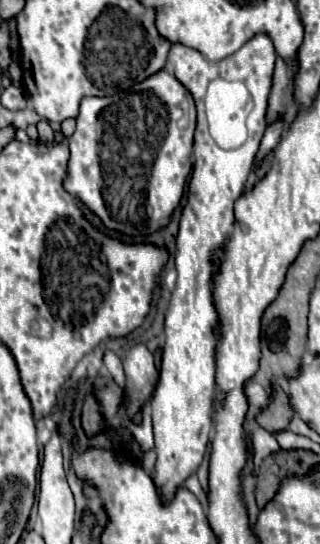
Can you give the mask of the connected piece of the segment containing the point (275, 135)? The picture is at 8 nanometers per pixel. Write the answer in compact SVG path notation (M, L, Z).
M275 122L273 126L269 126L265 130L265 136L261 140L261 146L259 146L259 156L267 156L281 140L281 132L283 132L283 124L281 122Z

